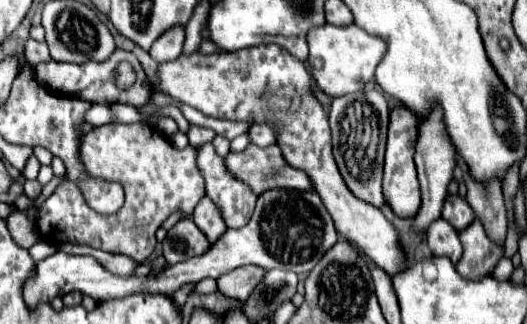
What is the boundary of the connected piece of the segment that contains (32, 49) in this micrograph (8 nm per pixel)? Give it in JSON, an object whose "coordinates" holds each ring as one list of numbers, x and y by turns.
{"coordinates":[[27,39,25,45,23,45,23,57,29,65,37,65,37,63,43,63,43,61,51,61,49,57,49,49,45,43,39,43,35,39]]}

